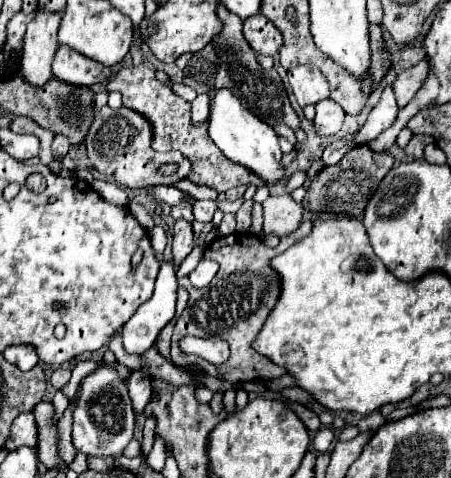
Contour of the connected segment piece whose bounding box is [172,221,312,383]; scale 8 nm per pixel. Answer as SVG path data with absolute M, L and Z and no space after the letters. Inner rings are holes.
M302 221L300 227L288 235L280 237L278 247L270 249L266 247L258 237L254 235L228 235L228 237L218 237L214 239L206 251L206 259L214 259L220 265L220 271L216 277L210 281L210 285L196 289L190 285L188 279L180 279L180 287L184 287L190 293L188 305L182 311L182 315L176 319L174 325L174 335L172 335L172 361L178 365L188 365L188 363L198 363L204 367L204 371L216 379L224 379L230 383L240 383L240 381L252 381L252 379L276 379L284 375L286 371L278 367L276 363L268 361L260 353L252 349L252 341L262 329L262 323L266 321L270 309L278 301L280 295L280 277L270 269L270 259L284 253L290 245L306 237L312 229L312 221ZM184 335L196 335L196 337L220 337L230 345L230 359L224 365L212 365L208 361L194 359L194 355L186 355L178 347L178 339Z

